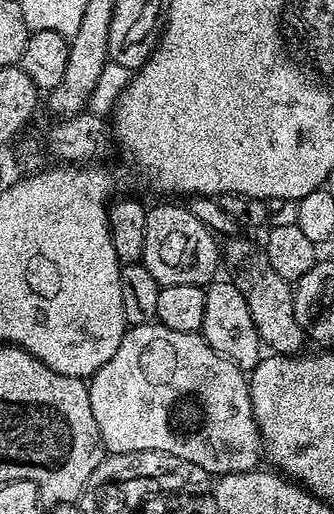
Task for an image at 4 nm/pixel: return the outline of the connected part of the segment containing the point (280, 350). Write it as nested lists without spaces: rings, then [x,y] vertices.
[[[232,240],[222,248],[222,264],[232,284],[242,290],[246,306],[250,306],[250,318],[254,318],[254,330],[258,330],[261,345],[269,353],[282,356],[295,356],[306,341],[306,333],[294,319],[294,302],[292,301],[292,284],[282,279],[270,266],[263,247],[252,240]]]

